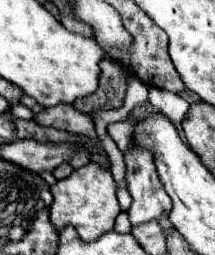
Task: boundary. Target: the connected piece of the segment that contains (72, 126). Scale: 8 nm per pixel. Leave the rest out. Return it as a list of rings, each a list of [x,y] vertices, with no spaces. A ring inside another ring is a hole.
[[[58,104],[54,108],[46,108],[34,118],[42,126],[52,126],[58,130],[66,130],[72,134],[84,134],[94,138],[94,122],[90,116],[78,112],[72,104]]]

